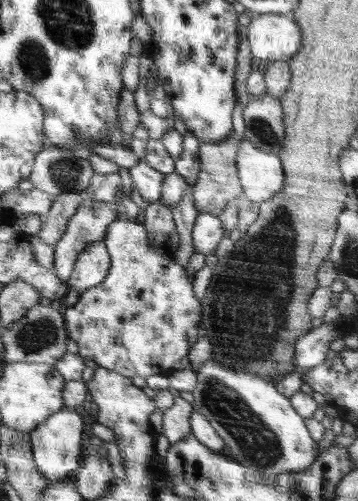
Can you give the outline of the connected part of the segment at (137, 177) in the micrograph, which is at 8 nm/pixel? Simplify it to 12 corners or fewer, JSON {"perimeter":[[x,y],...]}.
{"perimeter":[[144,160],[128,168],[147,203],[161,200],[165,174]]}

